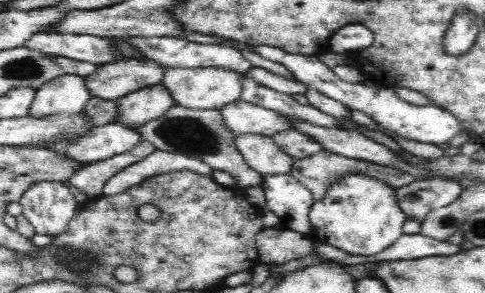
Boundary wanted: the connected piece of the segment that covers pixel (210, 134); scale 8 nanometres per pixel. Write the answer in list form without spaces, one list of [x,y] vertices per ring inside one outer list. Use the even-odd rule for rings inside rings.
[[[175,106],[170,113],[143,124],[141,128],[137,128],[136,132],[145,141],[155,145],[158,150],[192,155],[205,161],[214,171],[227,171],[235,177],[234,188],[237,190],[245,190],[253,185],[262,186],[262,174],[253,170],[246,163],[244,156],[237,151],[235,135],[226,126],[223,114],[219,109],[194,110]]]

